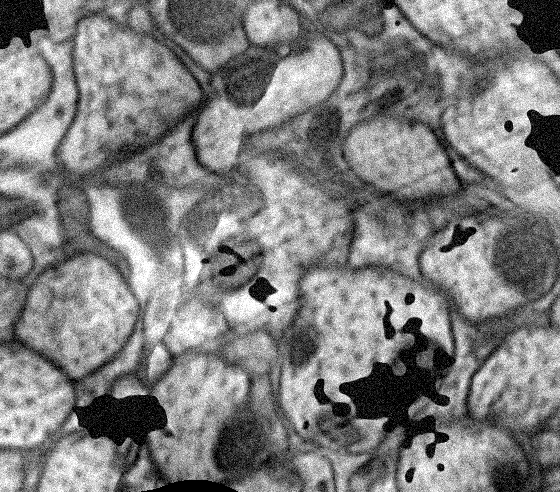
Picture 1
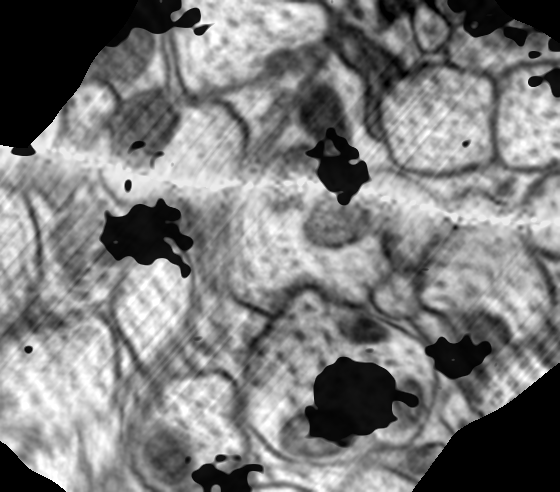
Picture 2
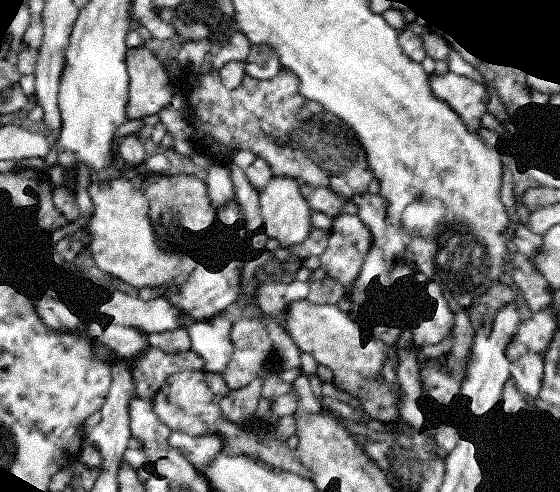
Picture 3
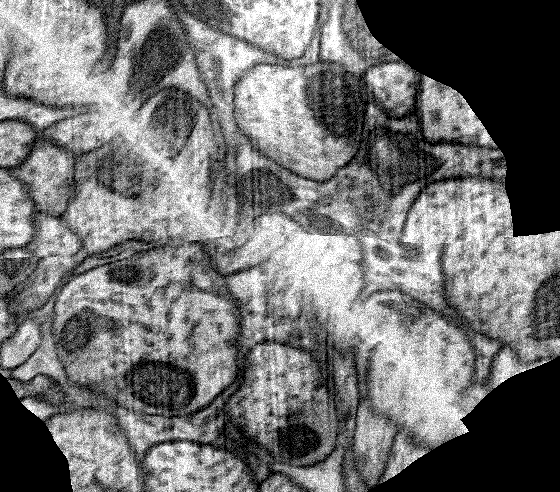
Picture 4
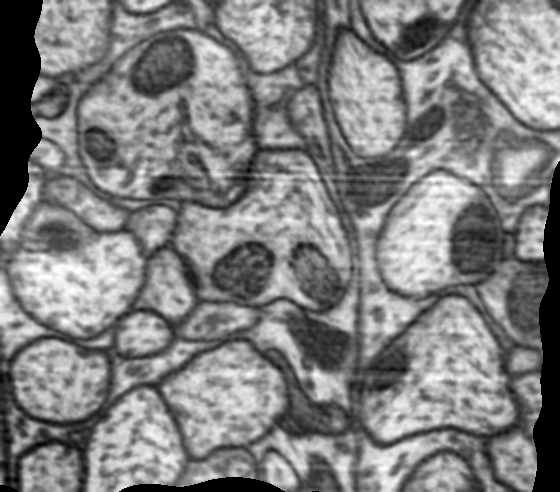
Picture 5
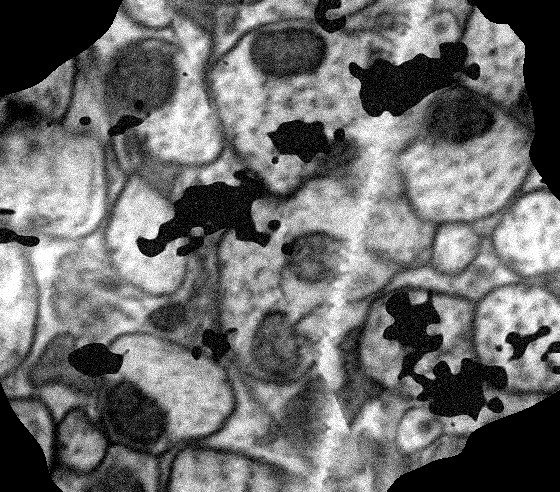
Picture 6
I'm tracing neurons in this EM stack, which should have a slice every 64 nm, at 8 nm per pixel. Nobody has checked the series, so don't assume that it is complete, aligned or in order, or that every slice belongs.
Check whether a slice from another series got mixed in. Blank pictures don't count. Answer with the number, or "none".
3

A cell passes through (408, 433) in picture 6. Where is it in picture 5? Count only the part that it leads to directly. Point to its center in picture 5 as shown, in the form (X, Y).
(278, 474)

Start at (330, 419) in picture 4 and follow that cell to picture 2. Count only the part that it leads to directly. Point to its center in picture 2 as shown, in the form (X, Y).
(189, 435)

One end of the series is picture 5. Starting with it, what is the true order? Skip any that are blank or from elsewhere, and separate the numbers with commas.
5, 4, 2, 1, 6

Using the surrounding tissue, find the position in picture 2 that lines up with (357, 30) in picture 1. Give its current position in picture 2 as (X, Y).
(74, 185)

